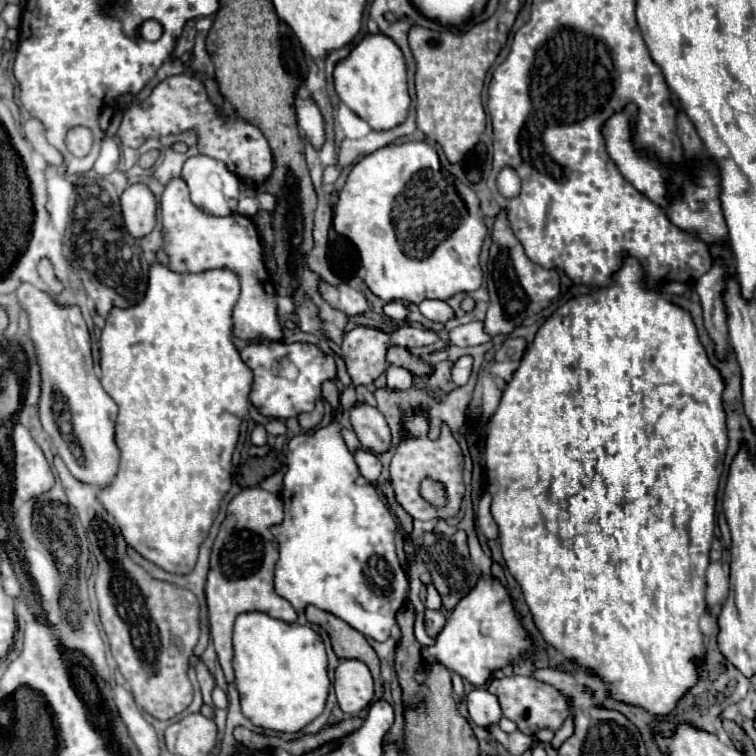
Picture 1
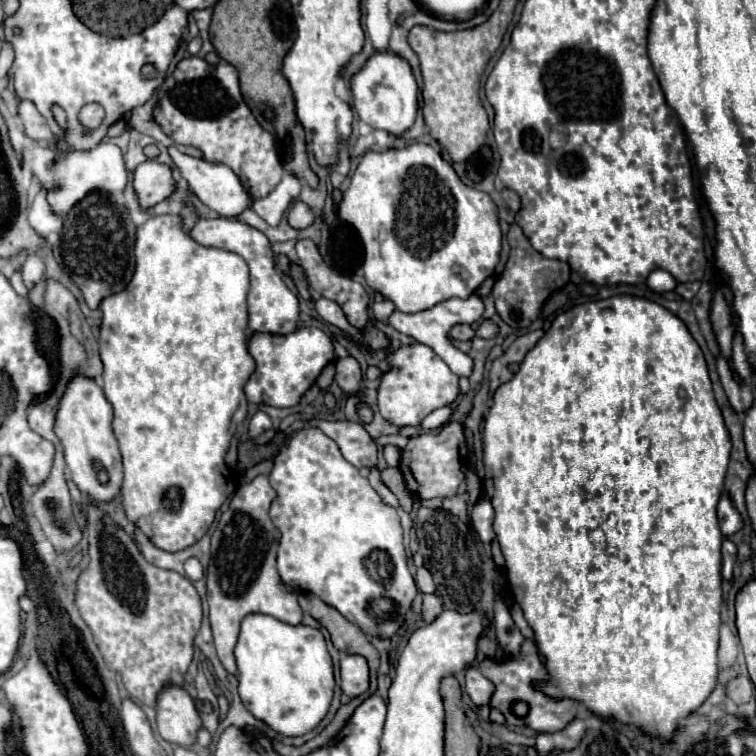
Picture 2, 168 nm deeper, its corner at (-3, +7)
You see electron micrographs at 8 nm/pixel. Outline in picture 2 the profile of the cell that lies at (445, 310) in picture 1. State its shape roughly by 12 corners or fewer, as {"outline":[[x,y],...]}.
{"outline":[[450,298],[388,324],[430,348],[456,376],[474,362],[450,342],[450,328],[482,318],[484,298]]}

